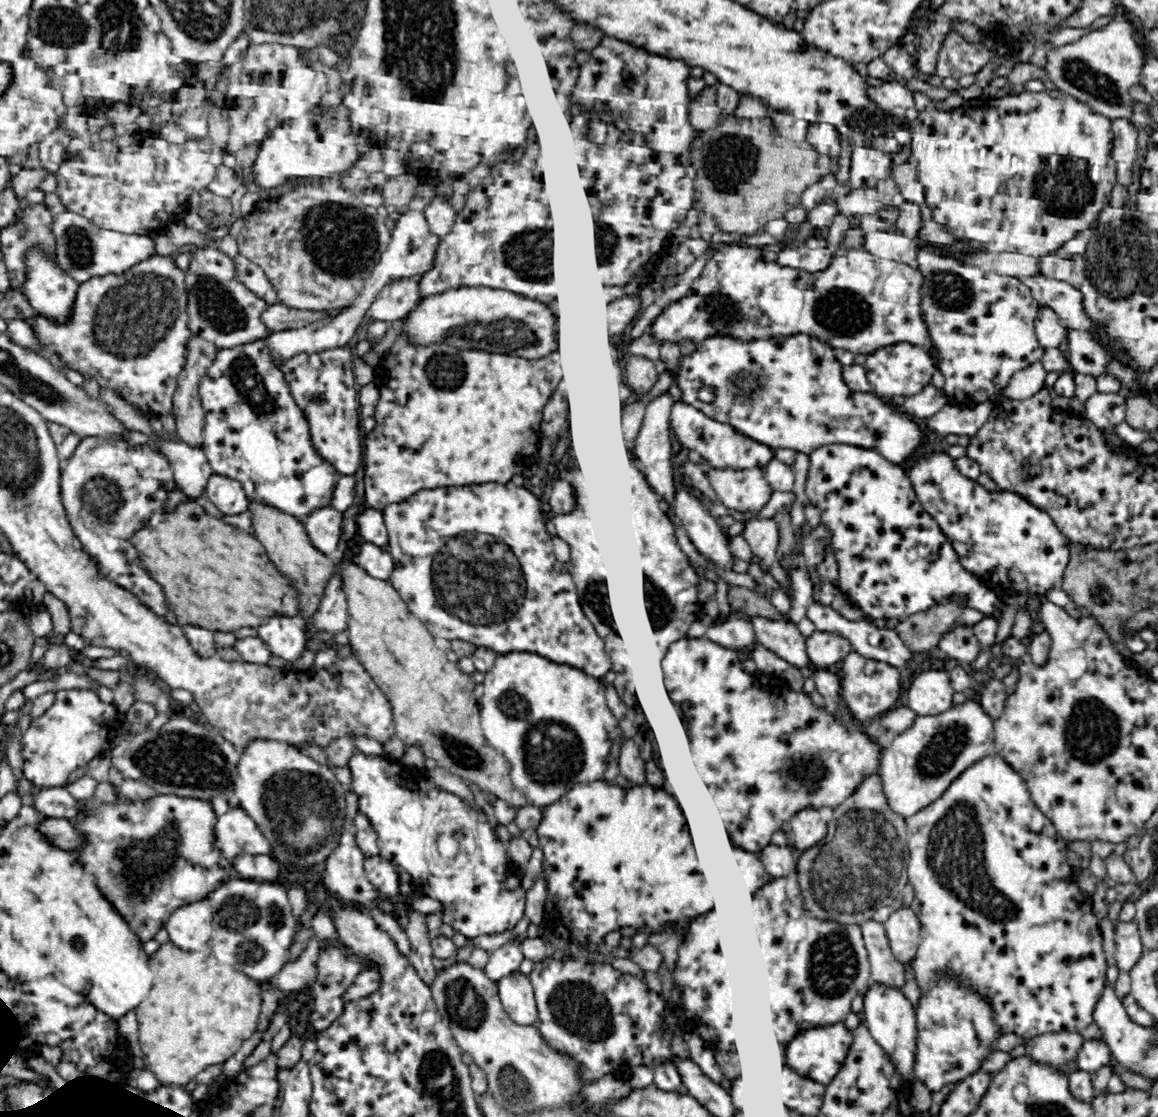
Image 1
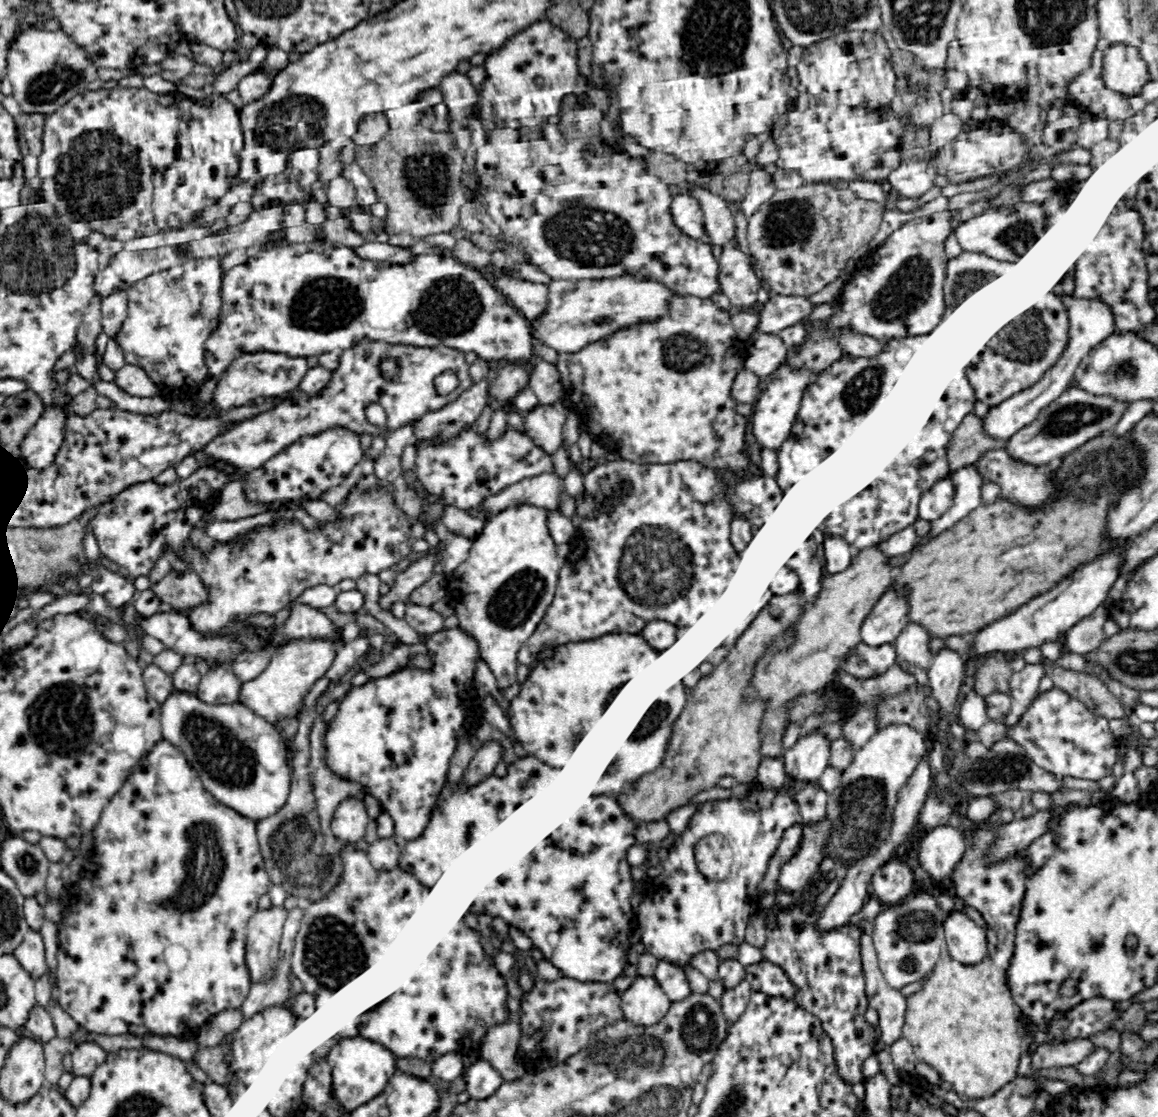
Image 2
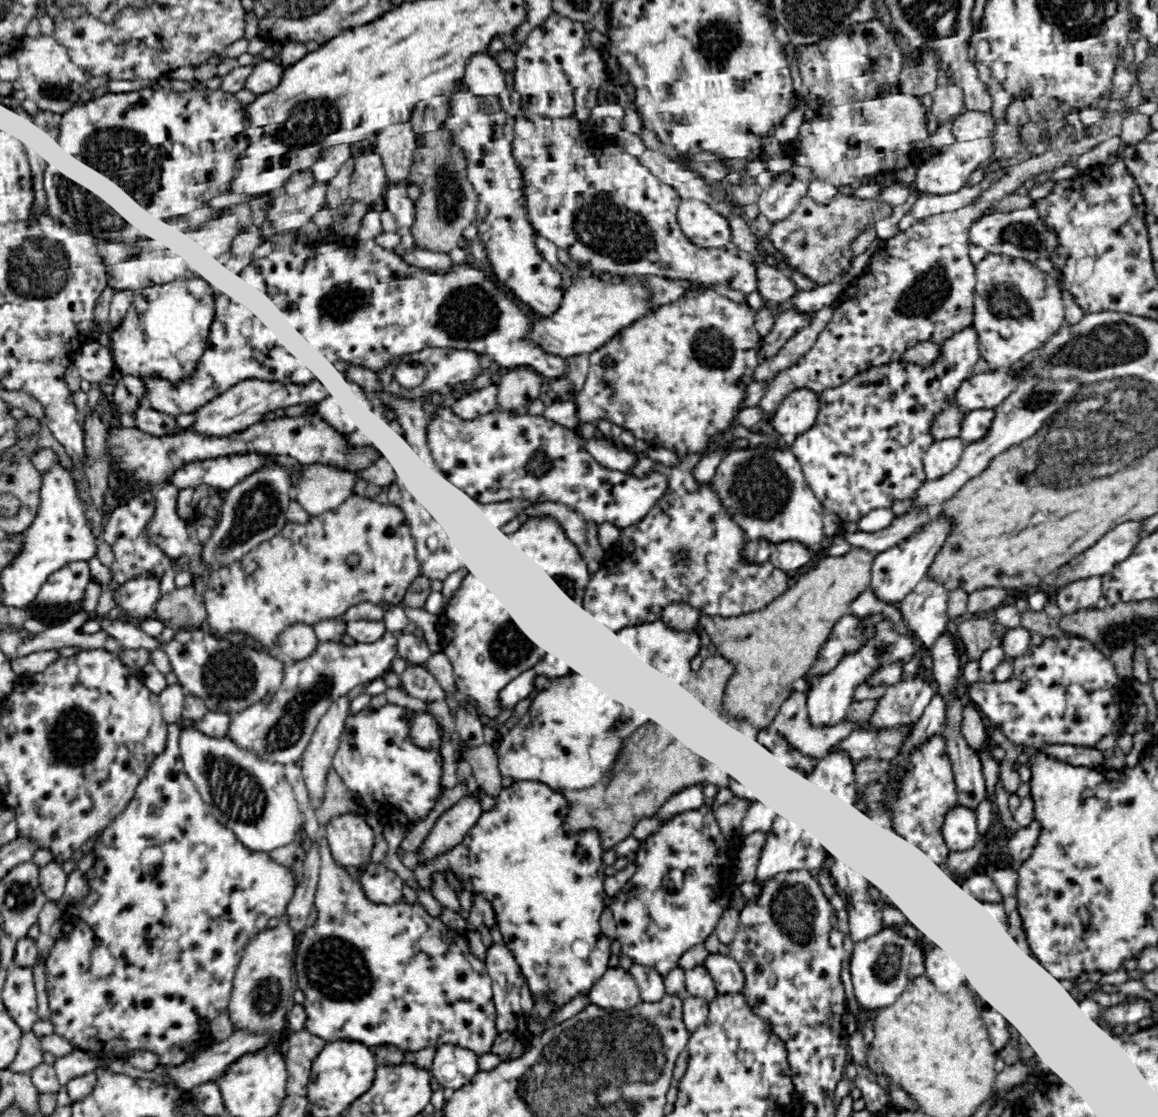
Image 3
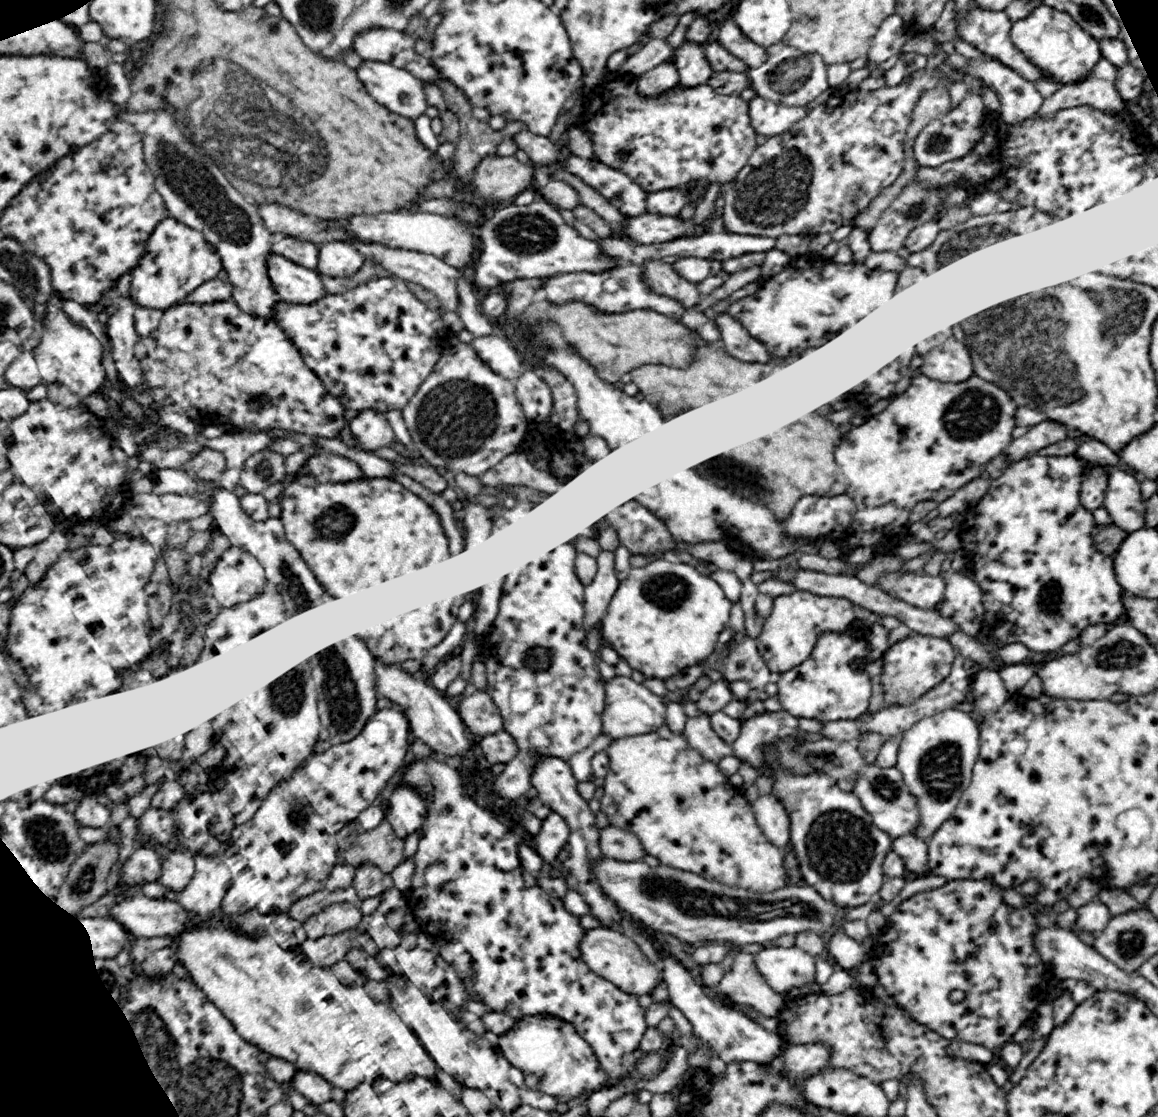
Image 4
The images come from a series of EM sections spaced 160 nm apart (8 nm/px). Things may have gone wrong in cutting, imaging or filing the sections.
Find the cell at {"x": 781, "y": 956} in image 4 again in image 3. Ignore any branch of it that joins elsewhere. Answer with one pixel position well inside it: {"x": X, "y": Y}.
{"x": 138, "y": 598}

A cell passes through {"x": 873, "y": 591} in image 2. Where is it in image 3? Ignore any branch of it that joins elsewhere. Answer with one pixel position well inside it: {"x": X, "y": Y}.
{"x": 775, "y": 650}

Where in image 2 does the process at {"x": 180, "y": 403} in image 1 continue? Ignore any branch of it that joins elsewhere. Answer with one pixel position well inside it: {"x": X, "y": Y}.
{"x": 970, "y": 444}

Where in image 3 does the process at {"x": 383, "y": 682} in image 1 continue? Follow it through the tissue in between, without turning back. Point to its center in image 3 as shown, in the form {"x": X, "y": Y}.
{"x": 663, "y": 758}

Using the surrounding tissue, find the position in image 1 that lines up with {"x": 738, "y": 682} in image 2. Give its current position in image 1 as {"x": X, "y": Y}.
{"x": 425, "y": 674}

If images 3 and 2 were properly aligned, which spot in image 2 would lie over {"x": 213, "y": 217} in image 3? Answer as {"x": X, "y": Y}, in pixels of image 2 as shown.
{"x": 196, "y": 217}

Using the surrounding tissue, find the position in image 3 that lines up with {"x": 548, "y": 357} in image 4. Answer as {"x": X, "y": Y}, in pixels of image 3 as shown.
{"x": 768, "y": 600}

